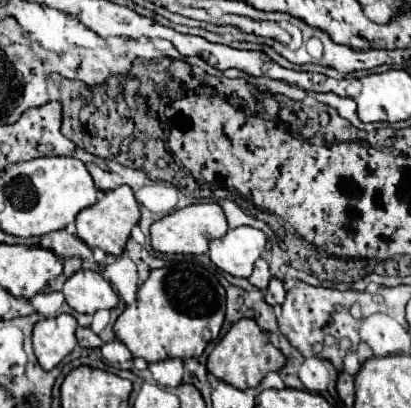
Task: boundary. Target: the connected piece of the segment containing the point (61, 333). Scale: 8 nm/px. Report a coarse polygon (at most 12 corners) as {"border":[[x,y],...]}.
{"border":[[66,313],[34,325],[34,353],[54,369],[76,347]]}

